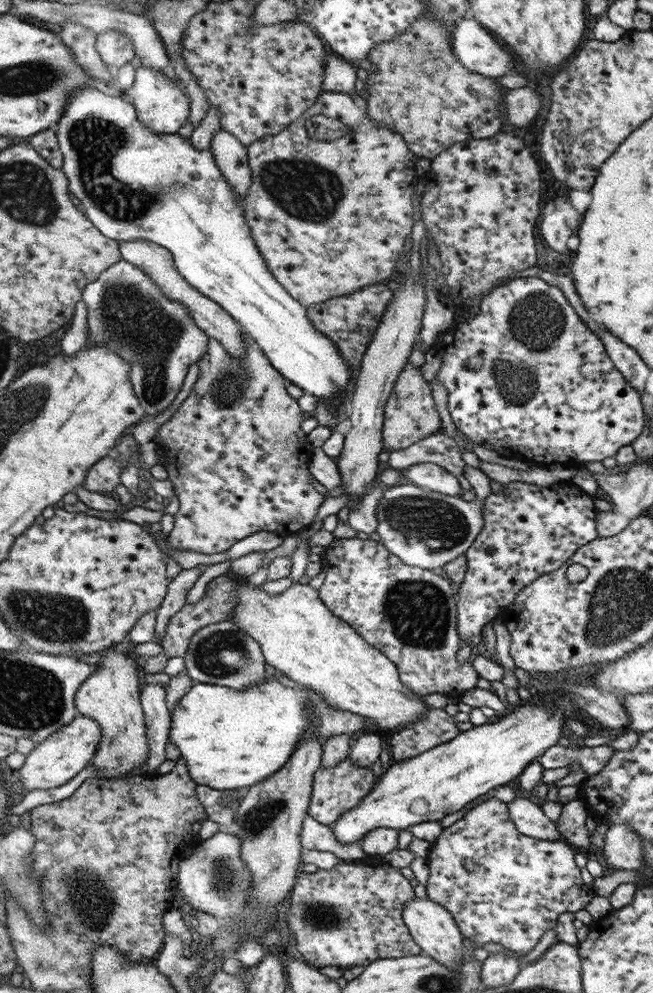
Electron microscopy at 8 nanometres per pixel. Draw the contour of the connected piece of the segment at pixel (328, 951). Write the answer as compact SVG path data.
M340 861L332 870L307 868L298 874L297 885L290 894L288 928L296 940L292 946L304 956L306 963L318 969L324 966L366 968L378 959L420 955L422 950L406 928L402 914L406 902L412 902L414 896L412 884L400 869L384 862L380 866L366 866L360 862Z

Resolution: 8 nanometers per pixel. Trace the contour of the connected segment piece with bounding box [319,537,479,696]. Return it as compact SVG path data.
M354 537L353 539L337 539L334 538L334 543L330 543L326 547L326 553L321 560L323 573L326 574L324 578L324 584L320 586L321 598L328 608L337 615L338 618L344 619L346 623L349 623L356 631L360 632L362 638L366 639L366 642L376 647L378 651L381 651L396 667L399 671L399 678L402 684L418 695L434 694L439 692L440 694L458 694L461 695L466 690L472 690L476 688L478 684L479 675L478 672L466 662L464 665L460 665L457 662L458 650L461 648L460 636L457 632L457 595L456 590L452 588L452 582L447 577L434 574L431 570L424 570L422 567L408 566L402 562L398 556L392 554L381 541L374 541L372 539L359 539Z

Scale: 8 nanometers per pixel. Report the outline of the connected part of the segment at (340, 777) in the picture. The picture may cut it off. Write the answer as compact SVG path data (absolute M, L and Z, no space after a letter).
M350 758L342 760L334 768L319 768L313 778L313 794L310 801L310 816L325 828L328 828L344 812L359 806L360 800L372 790L376 778L370 767L356 766Z

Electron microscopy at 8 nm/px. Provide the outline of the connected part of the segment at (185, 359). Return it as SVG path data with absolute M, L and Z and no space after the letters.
M125 260L110 265L98 280L86 285L82 300L88 306L87 342L106 350L114 350L120 358L126 358L130 362L133 367L130 380L133 382L134 394L144 407L146 417L155 416L167 409L180 392L188 368L201 362L209 352L209 335L197 325L186 306L166 297L146 271Z

